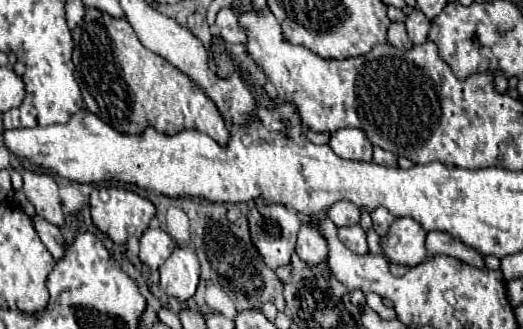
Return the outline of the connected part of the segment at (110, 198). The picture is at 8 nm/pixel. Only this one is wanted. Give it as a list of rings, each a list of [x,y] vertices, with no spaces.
[[[96,187],[90,193],[90,209],[92,209],[94,225],[118,245],[124,245],[128,237],[140,237],[148,229],[148,223],[156,213],[154,205],[148,199],[118,187],[100,187],[100,189]]]

